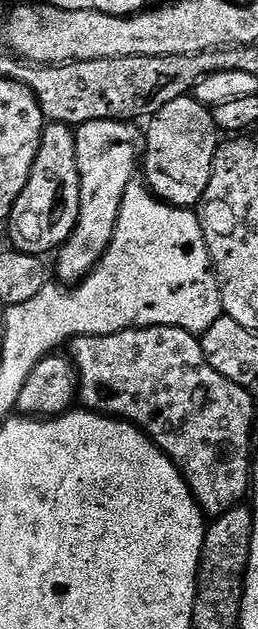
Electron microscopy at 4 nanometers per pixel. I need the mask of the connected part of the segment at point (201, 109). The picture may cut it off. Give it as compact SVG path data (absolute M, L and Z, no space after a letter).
M194 96L170 100L166 108L147 119L146 137L142 142L143 181L162 202L185 208L199 207L206 184L212 179L212 165L221 141L221 131L217 130L209 107Z

